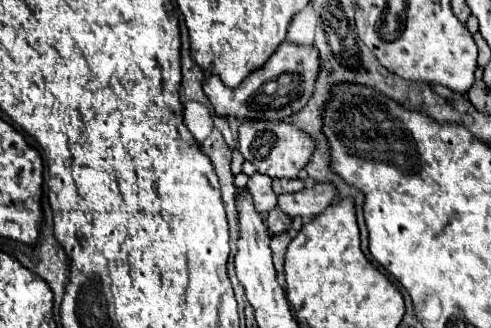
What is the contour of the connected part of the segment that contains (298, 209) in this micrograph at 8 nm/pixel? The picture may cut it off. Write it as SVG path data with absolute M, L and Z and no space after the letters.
M309 183L305 189L279 197L279 207L289 217L313 219L323 209L327 209L337 197L337 189L333 183Z

